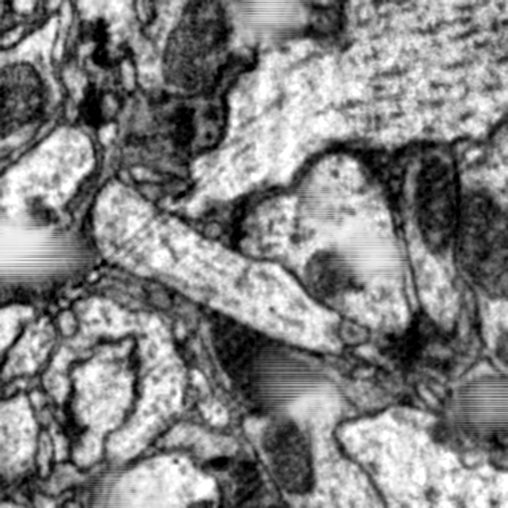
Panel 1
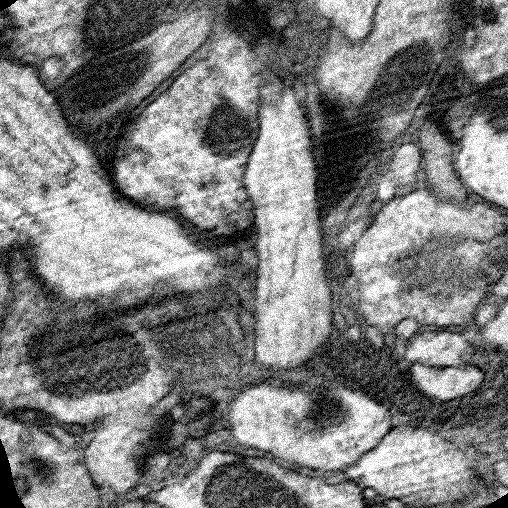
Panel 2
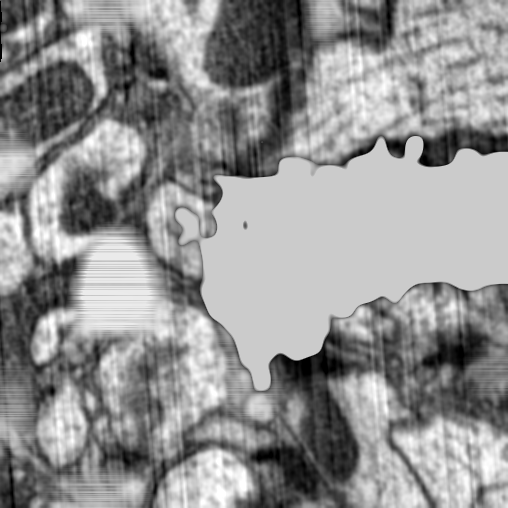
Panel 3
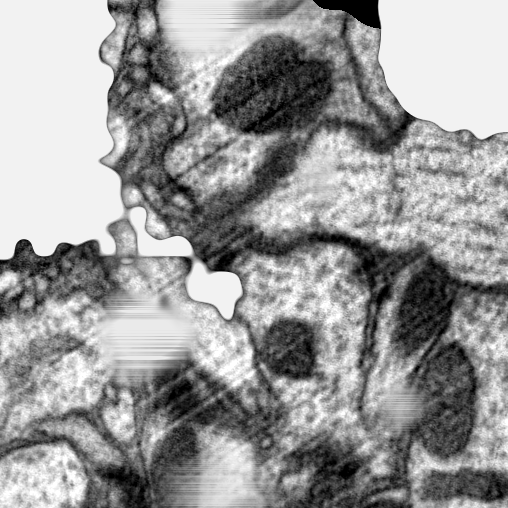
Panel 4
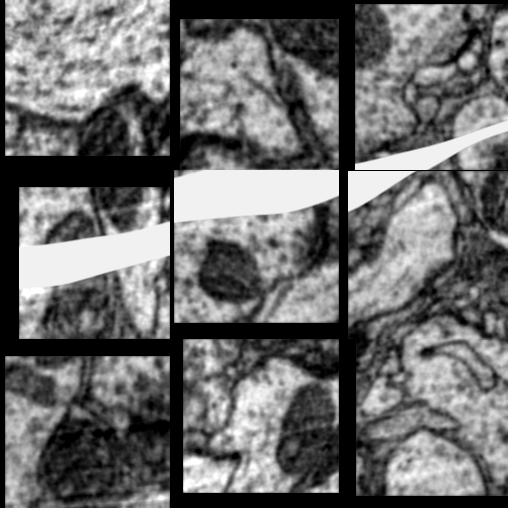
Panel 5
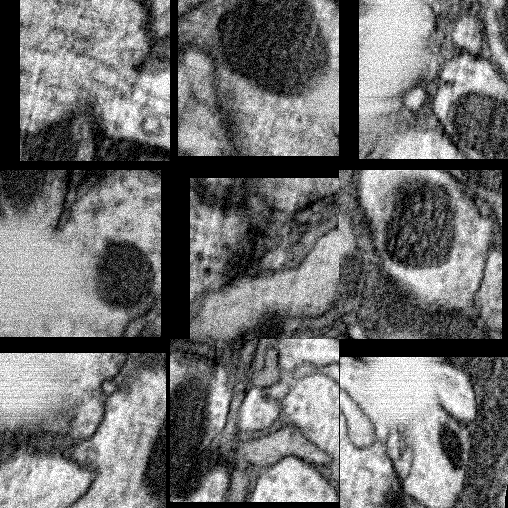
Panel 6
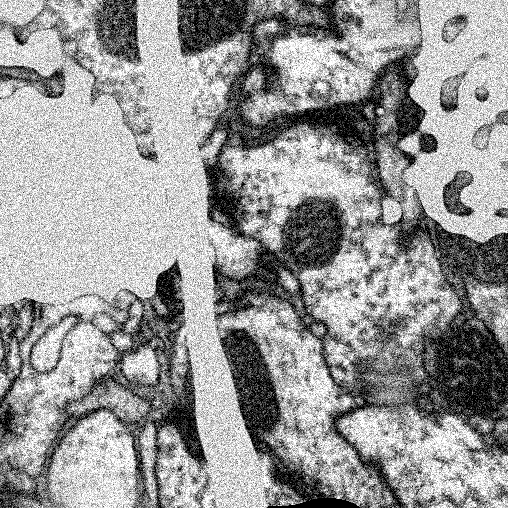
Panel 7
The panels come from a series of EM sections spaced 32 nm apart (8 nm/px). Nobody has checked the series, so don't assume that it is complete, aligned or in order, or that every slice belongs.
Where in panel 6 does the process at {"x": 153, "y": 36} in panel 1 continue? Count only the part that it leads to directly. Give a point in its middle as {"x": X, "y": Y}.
{"x": 285, "y": 59}

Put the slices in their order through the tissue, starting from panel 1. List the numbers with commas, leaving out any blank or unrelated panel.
1, 2, 3, 4, 5, 6, 7

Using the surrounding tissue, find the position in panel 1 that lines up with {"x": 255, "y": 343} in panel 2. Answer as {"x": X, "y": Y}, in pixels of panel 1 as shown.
{"x": 134, "y": 189}

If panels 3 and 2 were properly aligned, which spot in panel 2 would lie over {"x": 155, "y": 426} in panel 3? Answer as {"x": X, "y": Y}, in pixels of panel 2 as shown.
{"x": 474, "y": 241}

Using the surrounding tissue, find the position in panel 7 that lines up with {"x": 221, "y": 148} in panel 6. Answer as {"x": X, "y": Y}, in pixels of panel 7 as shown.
{"x": 238, "y": 112}

